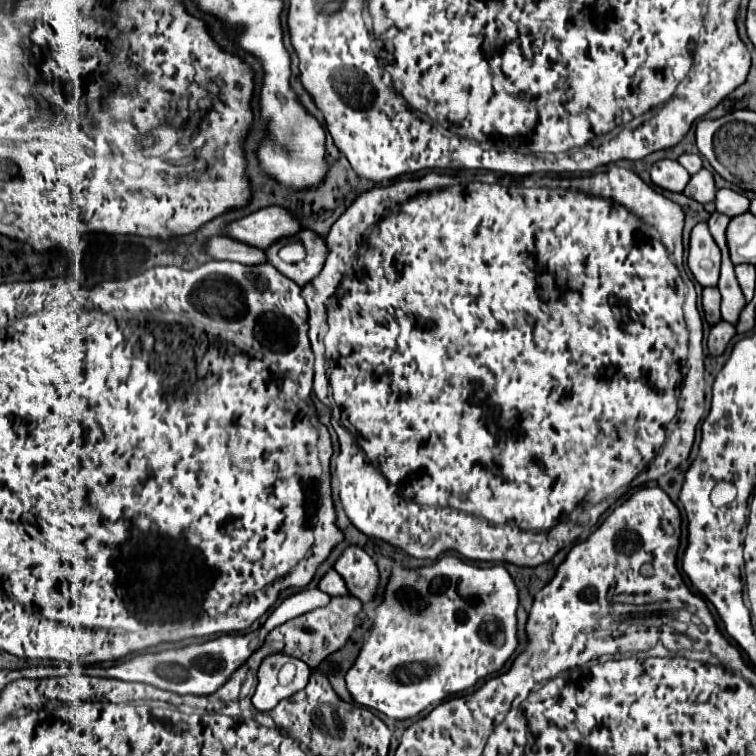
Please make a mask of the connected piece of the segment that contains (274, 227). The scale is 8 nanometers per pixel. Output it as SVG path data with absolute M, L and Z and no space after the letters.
M267 206L257 212L251 212L239 220L233 220L225 226L229 238L237 238L245 244L265 250L279 238L293 236L299 230L299 222L287 214L281 206Z

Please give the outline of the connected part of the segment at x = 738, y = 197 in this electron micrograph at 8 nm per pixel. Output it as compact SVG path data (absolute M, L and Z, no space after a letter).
M721 188L715 194L715 210L733 218L733 216L749 210L749 198L741 192L731 190L731 188Z

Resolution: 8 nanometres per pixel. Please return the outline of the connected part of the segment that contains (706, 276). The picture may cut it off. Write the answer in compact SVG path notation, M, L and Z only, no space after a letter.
M699 222L691 230L687 266L701 286L717 286L719 264L721 264L719 246L715 246L715 240L711 238L707 224Z

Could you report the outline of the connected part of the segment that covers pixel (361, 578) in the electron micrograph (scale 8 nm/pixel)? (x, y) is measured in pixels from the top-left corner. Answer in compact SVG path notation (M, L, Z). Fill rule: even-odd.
M347 546L335 562L335 570L343 576L349 592L361 602L369 602L379 584L379 570L361 546Z

